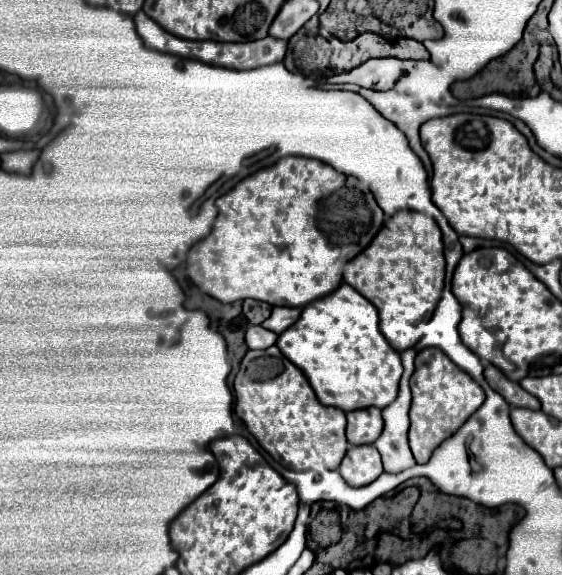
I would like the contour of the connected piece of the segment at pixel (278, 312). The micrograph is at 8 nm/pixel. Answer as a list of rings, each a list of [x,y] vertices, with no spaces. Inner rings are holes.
[[[273,308],[271,316],[263,322],[263,326],[267,330],[273,330],[273,332],[281,334],[289,326],[293,326],[299,316],[301,316],[301,308]]]

